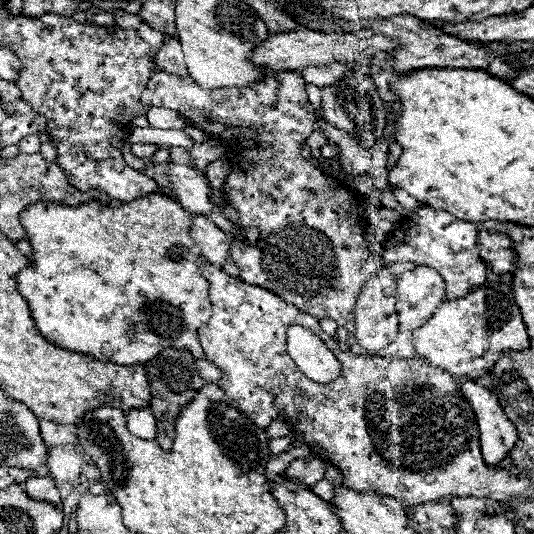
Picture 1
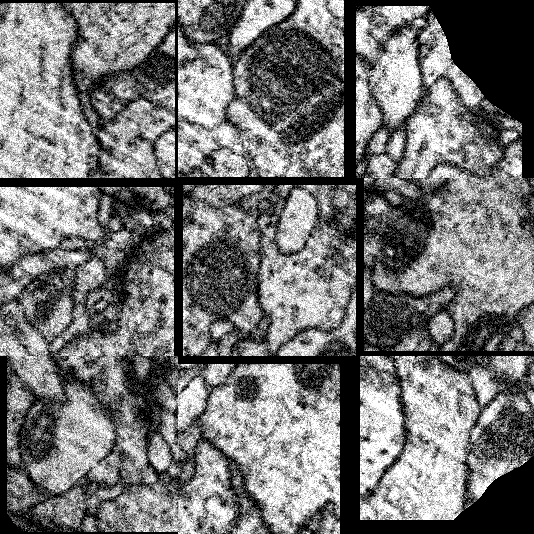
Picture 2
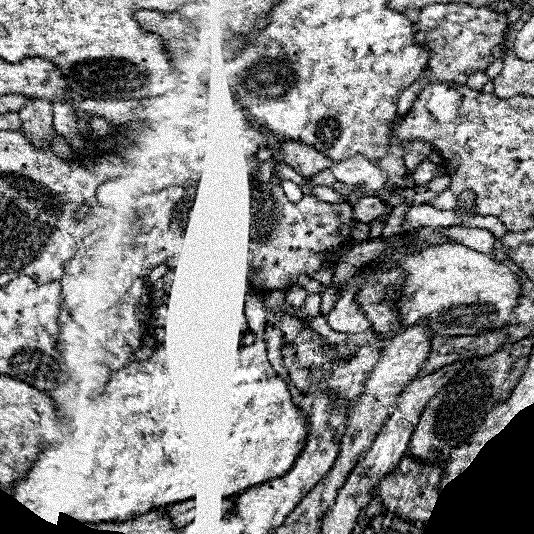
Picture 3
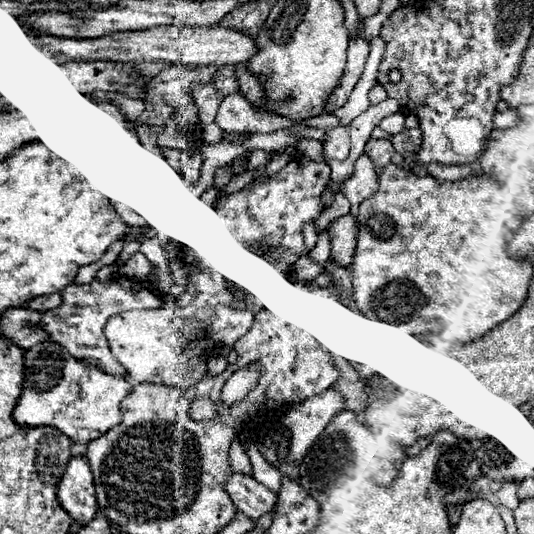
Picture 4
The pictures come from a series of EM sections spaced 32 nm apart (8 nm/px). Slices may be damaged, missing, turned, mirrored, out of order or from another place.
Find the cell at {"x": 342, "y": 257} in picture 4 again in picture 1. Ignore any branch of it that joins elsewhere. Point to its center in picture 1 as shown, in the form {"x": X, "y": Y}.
{"x": 216, "y": 247}

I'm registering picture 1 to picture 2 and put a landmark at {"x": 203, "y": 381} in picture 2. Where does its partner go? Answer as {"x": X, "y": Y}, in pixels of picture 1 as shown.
{"x": 205, "y": 216}

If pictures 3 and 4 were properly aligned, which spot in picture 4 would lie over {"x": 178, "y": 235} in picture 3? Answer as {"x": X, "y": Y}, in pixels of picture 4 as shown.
{"x": 216, "y": 291}

